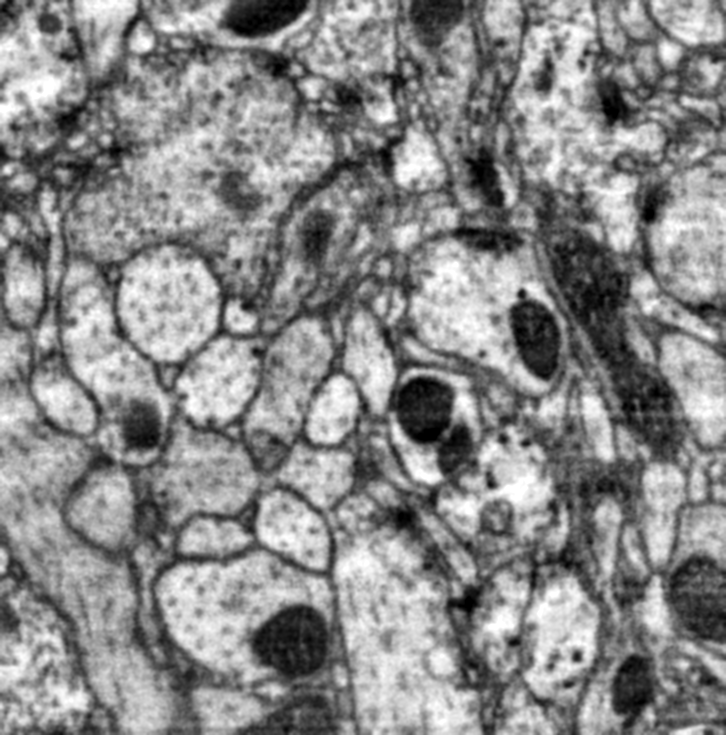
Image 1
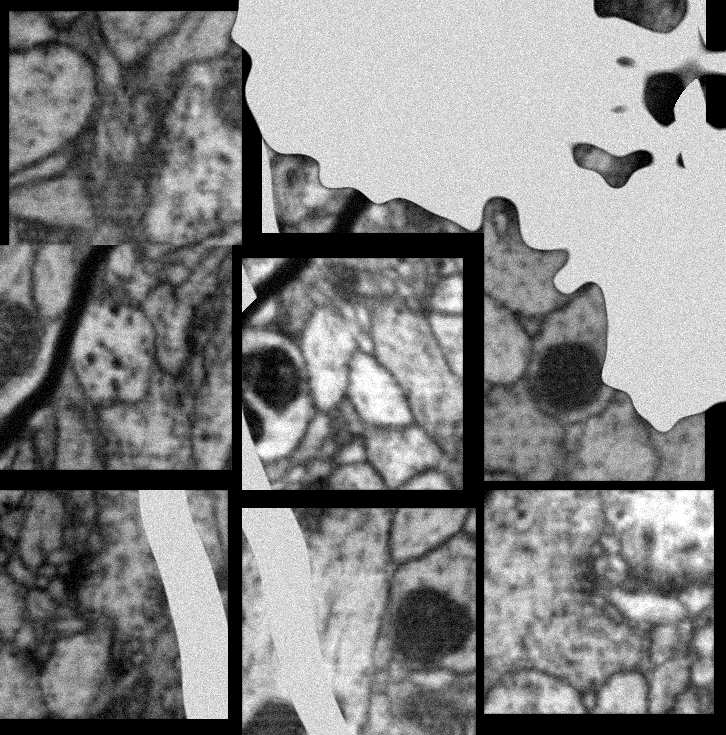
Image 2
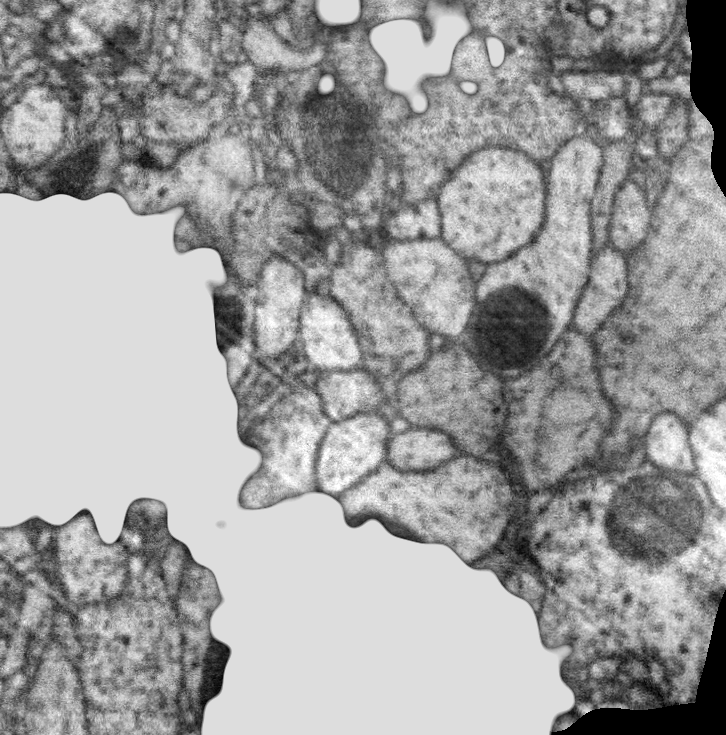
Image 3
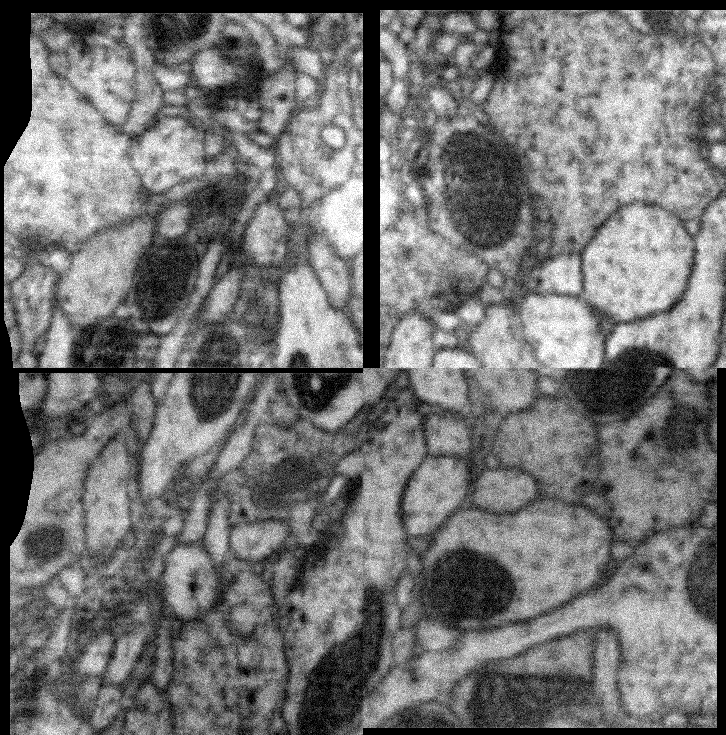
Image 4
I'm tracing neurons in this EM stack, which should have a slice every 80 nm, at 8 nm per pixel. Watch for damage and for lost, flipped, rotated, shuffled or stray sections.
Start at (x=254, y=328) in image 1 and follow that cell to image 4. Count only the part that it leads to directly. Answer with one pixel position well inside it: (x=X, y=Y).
(x=563, y=275)

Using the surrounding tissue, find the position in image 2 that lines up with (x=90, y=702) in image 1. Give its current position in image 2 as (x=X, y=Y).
(x=170, y=191)

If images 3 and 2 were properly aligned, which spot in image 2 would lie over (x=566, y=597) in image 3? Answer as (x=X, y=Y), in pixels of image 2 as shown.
(x=165, y=178)

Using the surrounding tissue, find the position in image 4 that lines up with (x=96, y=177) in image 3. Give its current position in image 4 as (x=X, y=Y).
(x=227, y=212)

